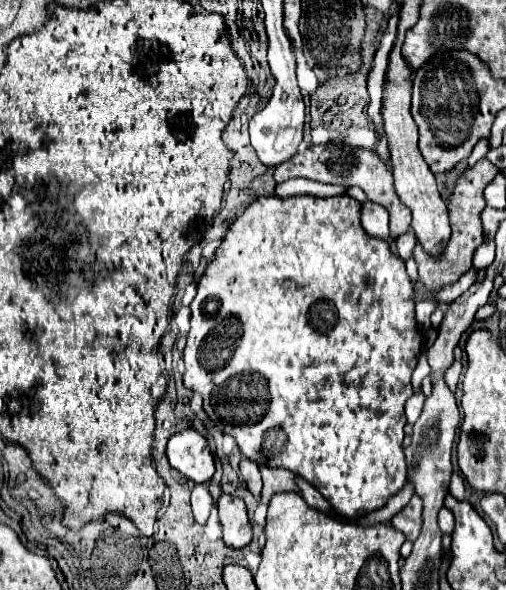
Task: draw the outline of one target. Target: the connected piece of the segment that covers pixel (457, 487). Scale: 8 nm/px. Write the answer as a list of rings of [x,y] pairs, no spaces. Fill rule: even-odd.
[[[453,473],[453,477],[451,477],[449,493],[451,493],[453,497],[457,497],[457,501],[465,501],[465,499],[467,499],[467,497],[465,497],[465,483],[463,483],[463,479],[461,479],[457,473]]]

